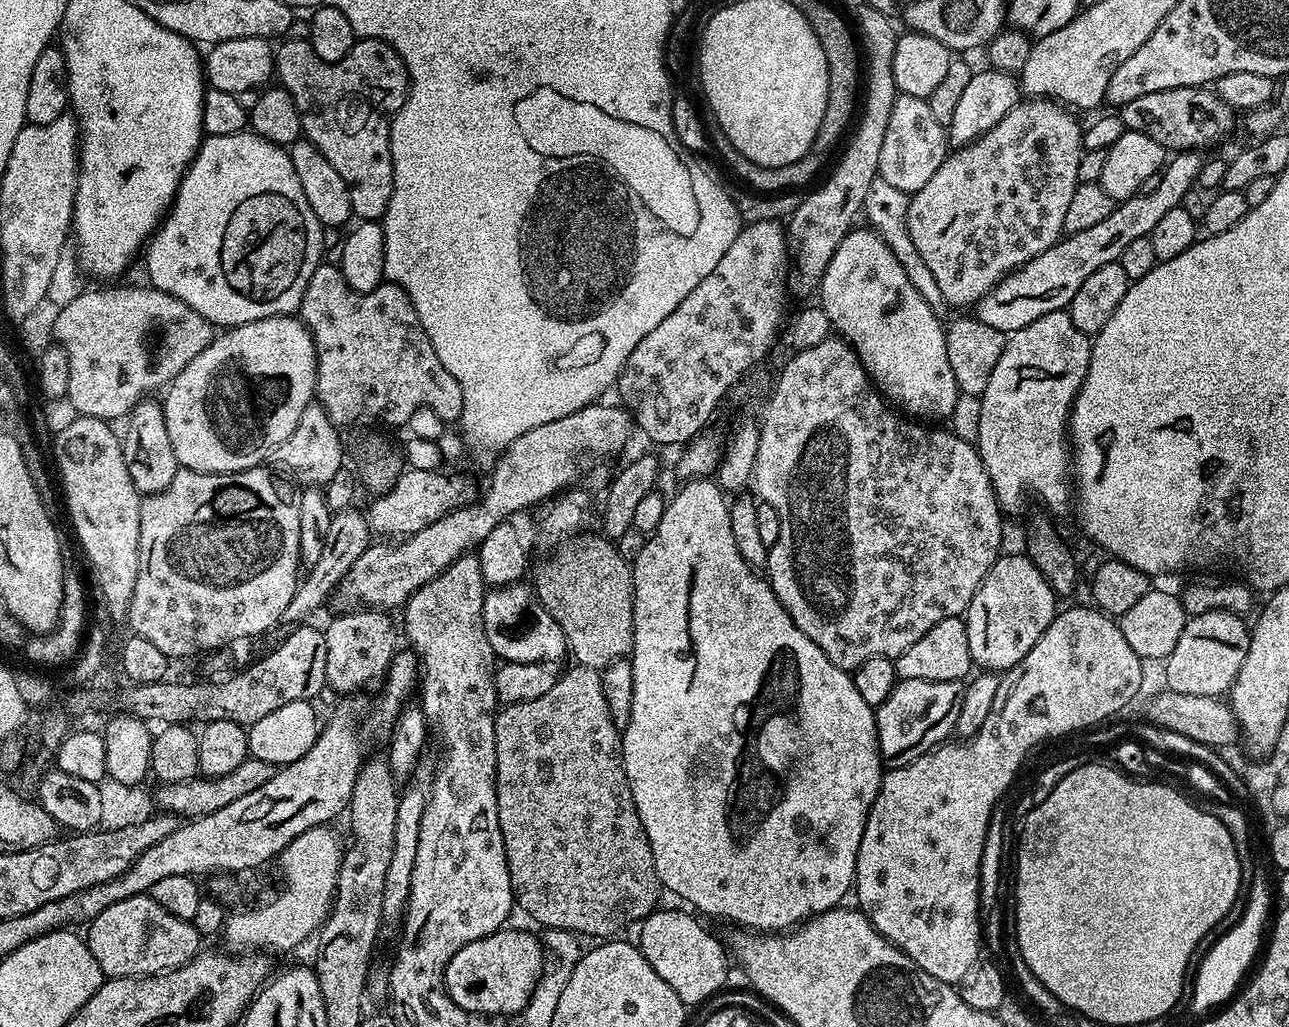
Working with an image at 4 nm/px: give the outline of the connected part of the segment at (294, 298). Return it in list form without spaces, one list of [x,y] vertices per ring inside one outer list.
[[[251,130],[221,136],[205,135],[200,141],[196,156],[192,159],[192,165],[184,173],[172,207],[168,209],[159,228],[147,241],[142,260],[148,263],[148,276],[152,279],[149,280],[151,287],[186,302],[186,306],[198,310],[198,314],[202,314],[202,318],[206,318],[212,325],[227,330],[262,318],[293,315],[300,307],[300,299],[306,290],[306,282],[310,282],[310,274],[314,274],[314,270],[322,262],[320,251],[324,248],[324,235],[326,235],[325,229],[318,222],[314,210],[310,210],[310,201],[302,191],[302,182],[298,182],[298,173],[294,170],[294,162],[288,157],[287,147],[257,136]]]

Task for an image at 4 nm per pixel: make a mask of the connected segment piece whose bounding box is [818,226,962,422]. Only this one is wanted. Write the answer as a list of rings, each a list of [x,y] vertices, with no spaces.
[[[853,227],[842,238],[838,250],[834,250],[824,276],[818,282],[819,307],[830,318],[833,329],[852,345],[868,372],[869,380],[885,397],[891,400],[892,396],[891,403],[901,413],[924,422],[947,421],[962,393],[956,387],[954,370],[950,370],[946,358],[945,325],[940,325],[941,317],[926,304],[925,298],[907,278],[902,263],[898,262],[890,246],[871,227],[860,227]]]

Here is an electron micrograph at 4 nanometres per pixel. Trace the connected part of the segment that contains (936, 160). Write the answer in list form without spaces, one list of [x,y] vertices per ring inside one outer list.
[[[897,95],[890,110],[890,120],[886,122],[886,136],[882,138],[882,154],[878,157],[880,167],[878,176],[894,186],[897,190],[914,193],[922,190],[938,166],[948,157],[950,145],[945,125],[930,114],[927,99],[913,96]]]

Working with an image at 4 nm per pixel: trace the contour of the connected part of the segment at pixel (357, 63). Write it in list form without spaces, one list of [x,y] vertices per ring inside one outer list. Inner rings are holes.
[[[360,38],[346,58],[338,62],[326,62],[314,54],[307,39],[292,39],[285,39],[281,43],[285,44],[275,49],[274,72],[278,78],[280,75],[279,83],[290,94],[290,98],[294,98],[294,106],[298,106],[300,131],[311,144],[322,150],[322,158],[326,158],[326,162],[330,162],[330,166],[342,174],[342,182],[346,182],[350,190],[353,217],[361,221],[383,221],[394,190],[394,166],[390,150],[392,119],[408,97],[408,71],[404,60],[384,40]]]

